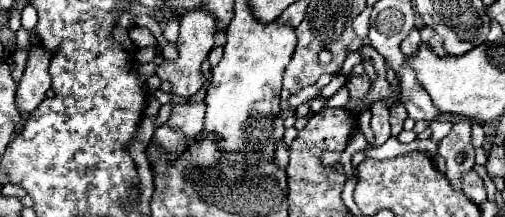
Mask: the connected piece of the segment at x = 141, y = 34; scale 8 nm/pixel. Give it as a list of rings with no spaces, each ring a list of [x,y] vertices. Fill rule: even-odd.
[[[135,26],[128,30],[128,34],[134,45],[139,49],[152,45],[157,45],[155,37],[145,27]]]

